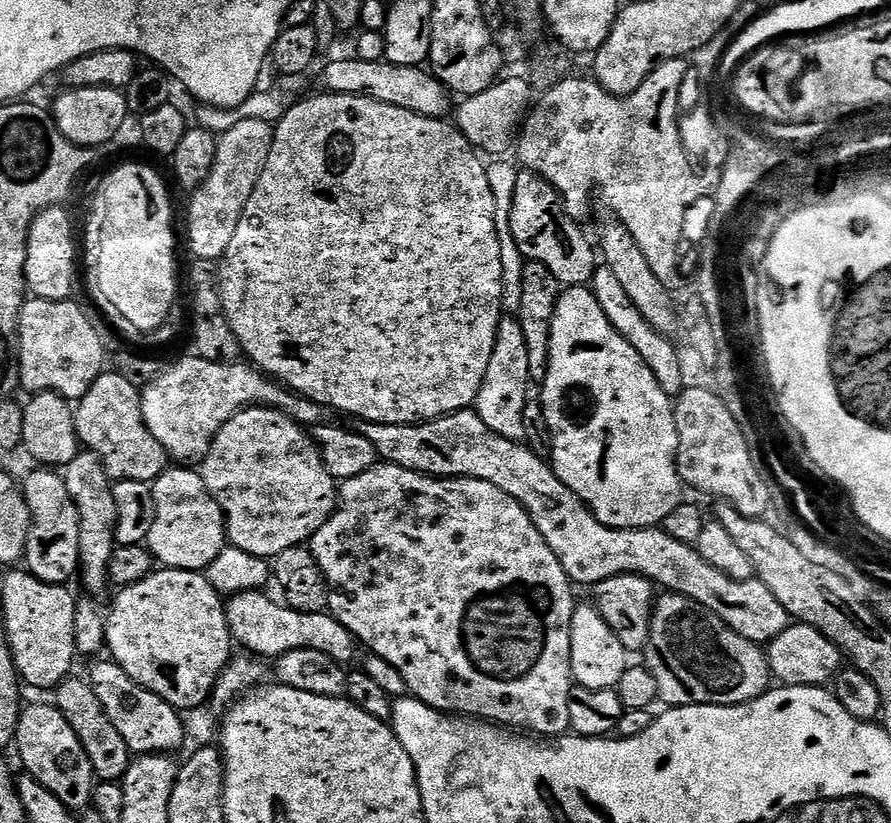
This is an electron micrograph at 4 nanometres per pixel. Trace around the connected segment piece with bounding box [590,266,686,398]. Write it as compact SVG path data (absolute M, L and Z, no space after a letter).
M603 266L597 267L596 272L592 275L590 287L598 306L602 306L602 314L606 314L610 326L614 326L614 330L618 330L618 334L622 334L622 338L626 338L626 342L630 342L630 346L634 346L634 350L638 350L642 362L646 362L646 366L650 366L650 374L654 374L654 378L658 378L658 386L662 386L665 394L673 398L677 397L686 387L686 381L684 381L684 364L680 361L680 352L668 341L671 339L665 333L654 330L654 326L650 326L650 322L646 322L646 318L642 318L638 306L634 306L634 302L630 302L626 290L622 290L618 278L614 278L614 270Z

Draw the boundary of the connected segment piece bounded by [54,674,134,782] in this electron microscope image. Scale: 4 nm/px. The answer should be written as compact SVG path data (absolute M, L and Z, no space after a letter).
M76 674L57 684L54 689L56 709L70 722L70 730L78 734L78 742L82 742L82 750L86 750L86 758L90 758L93 777L100 782L120 782L134 759L133 752L126 746L122 734L118 734L110 718L106 718L106 710L102 710L102 702L98 702L98 694L94 694L91 683L87 679L79 680Z

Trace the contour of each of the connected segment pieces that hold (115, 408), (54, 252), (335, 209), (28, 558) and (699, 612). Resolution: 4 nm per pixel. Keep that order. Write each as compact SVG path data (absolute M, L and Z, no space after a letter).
M105 370L86 390L74 408L76 436L87 451L93 452L102 462L109 480L133 480L152 484L169 467L168 451L150 434L142 418L141 389L131 385L122 374Z
M64 206L45 208L36 215L28 231L24 282L27 291L37 300L66 300L73 295L76 264L78 268L78 240L76 244L72 237L72 220L66 209Z
M323 94L301 99L291 110L274 125L272 145L260 172L258 182L254 186L254 194L246 202L242 210L242 218L238 222L238 230L234 230L234 238L230 238L230 246L226 246L226 254L218 261L218 287L220 301L224 307L226 318L230 322L230 330L240 343L240 351L259 371L275 378L287 386L297 396L312 400L315 404L324 405L325 409L337 408L340 412L349 412L356 420L368 420L371 424L423 424L426 420L436 420L448 416L452 412L471 409L476 403L478 390L482 390L482 378L486 378L486 366L490 366L490 354L494 354L494 338L498 334L498 326L502 319L502 246L498 246L498 230L496 229L496 207L494 194L490 190L488 169L485 161L478 155L457 128L455 123L444 118L426 118L414 114L410 110L402 110L398 106L386 106L382 102L374 102L361 96L338 96Z
M40 466L36 470L37 472L30 473L25 480L22 480L26 506L30 510L30 530L24 551L26 568L42 582L67 585L68 579L71 576L75 577L80 567L80 519L78 518L78 510L70 498L70 490L66 490L66 482L59 471L48 466Z
M664 594L655 601L649 622L647 647L642 656L648 660L646 667L654 674L654 682L658 682L659 703L668 708L685 708L695 704L749 704L757 700L764 692L769 691L773 683L772 671L768 669L768 657L761 645L742 638L718 614L706 610L698 602L685 596Z

